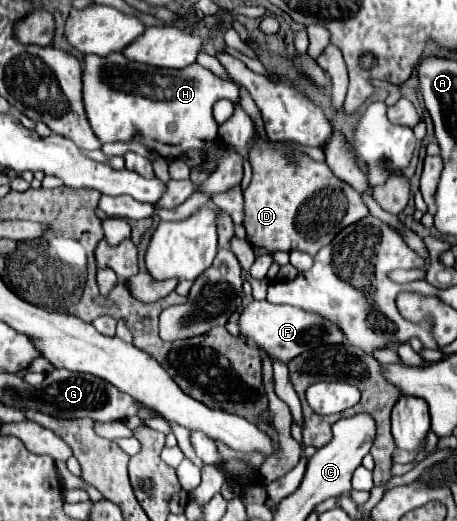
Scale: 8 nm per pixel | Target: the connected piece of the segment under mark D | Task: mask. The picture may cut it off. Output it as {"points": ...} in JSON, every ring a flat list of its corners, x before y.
{"points":[[256,128,254,135,256,140,249,152,253,180,243,192,243,226,251,244,263,246,269,252,303,250,315,256,343,228,369,216,361,194,343,184,325,162,315,162,311,156,281,142,265,141]]}

